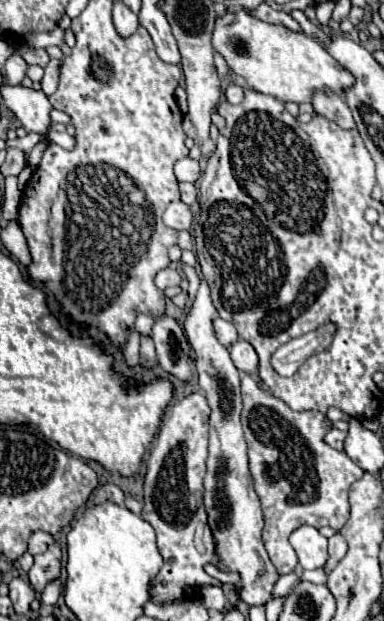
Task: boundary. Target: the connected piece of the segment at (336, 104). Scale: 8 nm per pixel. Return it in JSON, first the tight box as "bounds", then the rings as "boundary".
{"bounds":[312,92,356,130],"boundary":[[[318,92],[318,96],[314,96],[314,100],[312,100],[312,106],[320,116],[334,120],[340,128],[344,128],[344,130],[356,128],[352,112],[350,112],[348,104],[344,100],[340,100],[340,96],[330,96],[330,92]]]}

